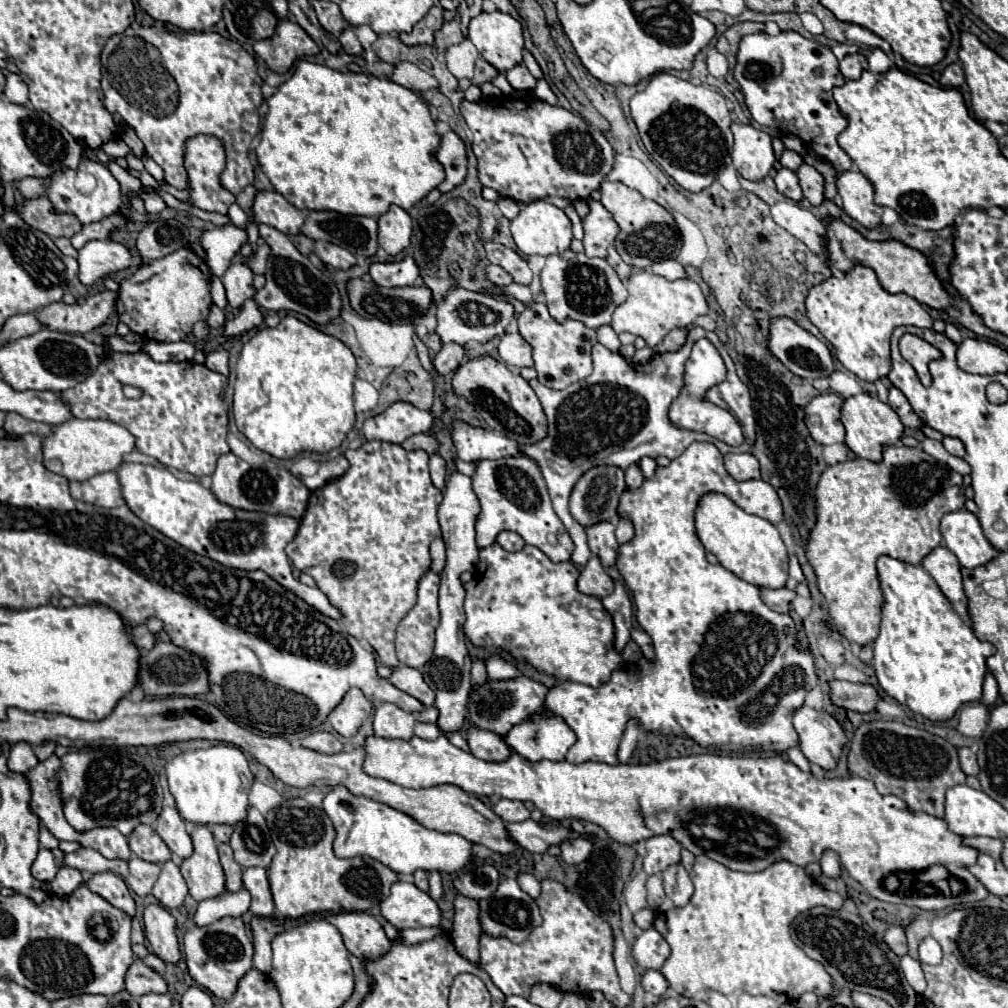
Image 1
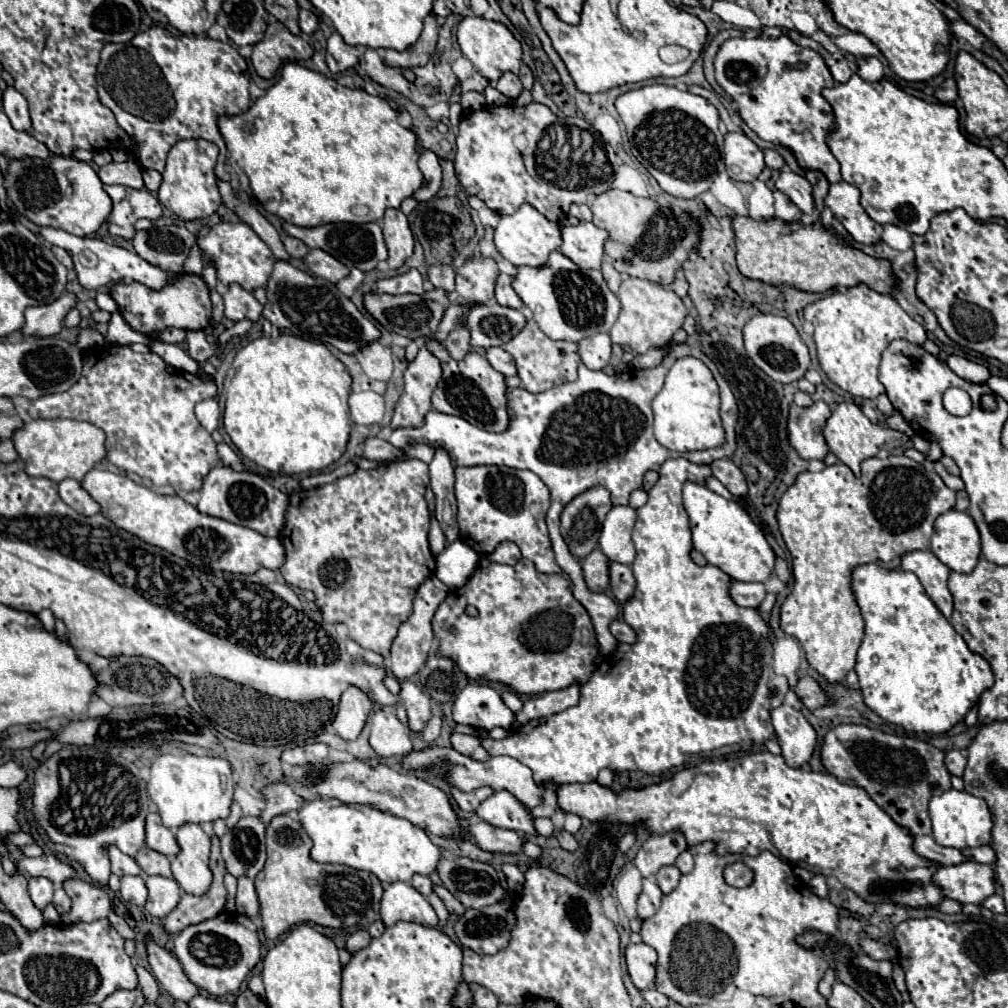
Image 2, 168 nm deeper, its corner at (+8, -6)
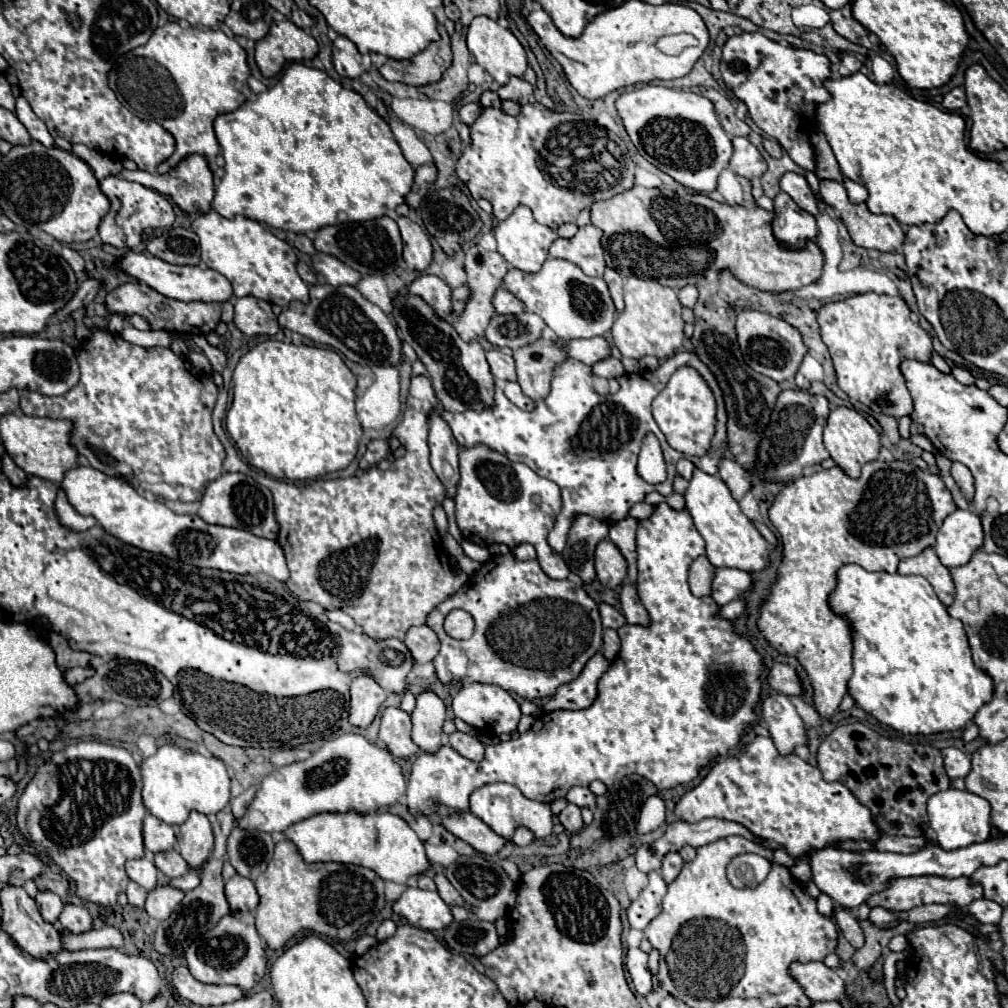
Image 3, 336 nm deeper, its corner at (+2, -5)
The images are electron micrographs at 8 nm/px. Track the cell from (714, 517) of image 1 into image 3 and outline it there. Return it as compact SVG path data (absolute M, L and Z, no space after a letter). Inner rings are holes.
M695 468L689 488L685 492L685 506L695 520L695 528L707 544L707 558L717 568L737 568L745 572L759 572L769 564L769 544L759 534L755 524L739 510L737 500L719 476L709 476Z

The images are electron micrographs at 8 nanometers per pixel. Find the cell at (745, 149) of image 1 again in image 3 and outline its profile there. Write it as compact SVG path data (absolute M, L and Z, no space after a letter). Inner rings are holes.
M735 136L733 138L733 156L731 156L729 168L735 174L751 180L755 176L765 174L767 162L763 160L761 152L745 136Z

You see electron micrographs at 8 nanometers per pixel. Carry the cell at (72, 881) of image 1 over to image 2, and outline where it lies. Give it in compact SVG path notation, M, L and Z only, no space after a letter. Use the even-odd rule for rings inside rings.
M61 887L55 889L55 897L53 897L53 907L57 909L59 915L71 911L71 899L65 895L65 891L61 891Z

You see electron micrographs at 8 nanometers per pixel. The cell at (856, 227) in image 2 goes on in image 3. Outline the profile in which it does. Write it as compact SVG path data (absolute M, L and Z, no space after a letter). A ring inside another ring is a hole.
M821 180L819 182L819 192L821 192L821 198L831 206L835 208L839 214L841 214L841 220L843 224L847 226L847 232L849 236L853 238L853 242L857 246L863 246L863 248L875 248L875 250L881 250L881 252L893 252L905 238L903 234L903 228L899 226L899 222L891 216L875 216L867 210L867 204L853 204L849 198L847 198L847 192L843 188L841 182L833 182L833 180Z

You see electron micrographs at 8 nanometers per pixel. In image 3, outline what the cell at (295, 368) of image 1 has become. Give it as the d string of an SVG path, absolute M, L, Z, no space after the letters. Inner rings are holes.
M265 340L261 344L257 344L255 348L251 348L247 354L241 356L235 372L233 372L233 404L227 412L227 432L231 434L231 438L235 440L237 448L241 450L241 454L247 458L249 464L253 464L255 468L263 470L265 474L279 478L279 470L283 472L283 478L287 480L309 480L309 478L319 478L325 476L329 472L337 472L349 466L349 462L355 458L357 448L359 446L359 438L363 434L363 428L357 420L355 414L355 386L357 386L357 378L353 376L353 372L345 366L345 362L341 360L341 356L335 350L329 348L317 348L317 346L295 346L295 344L285 344L279 340Z

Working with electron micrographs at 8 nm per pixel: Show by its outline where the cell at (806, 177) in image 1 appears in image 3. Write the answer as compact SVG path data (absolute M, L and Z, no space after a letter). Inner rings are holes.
M787 172L787 174L779 180L779 186L781 186L781 190L787 192L787 194L795 200L795 204L797 204L799 208L803 208L805 212L809 212L809 214L813 214L813 216L819 212L817 202L815 202L815 198L813 198L813 192L811 192L805 176L795 174L795 172Z

